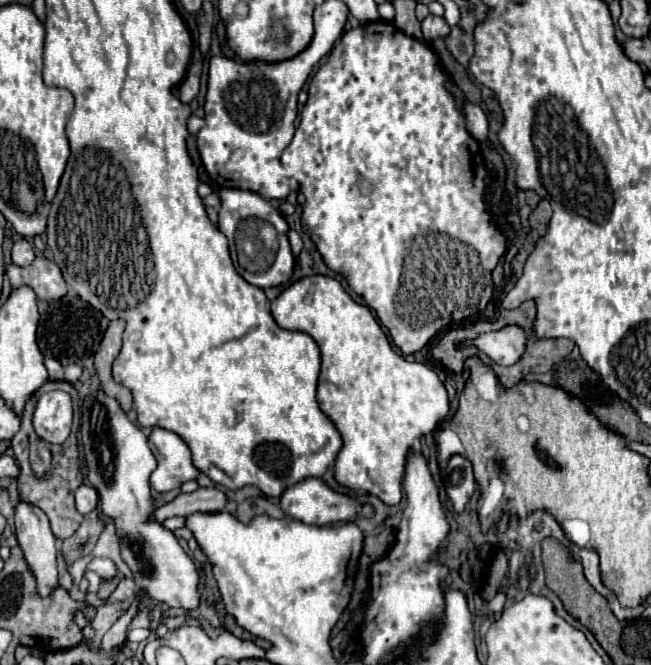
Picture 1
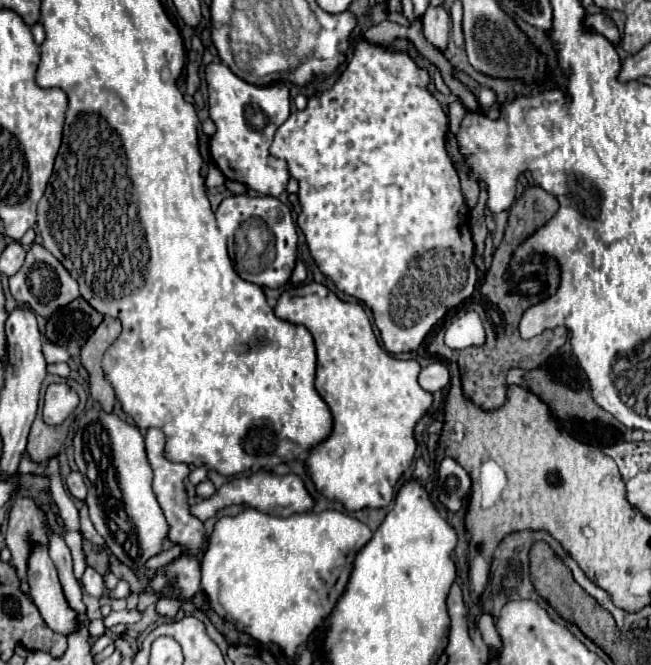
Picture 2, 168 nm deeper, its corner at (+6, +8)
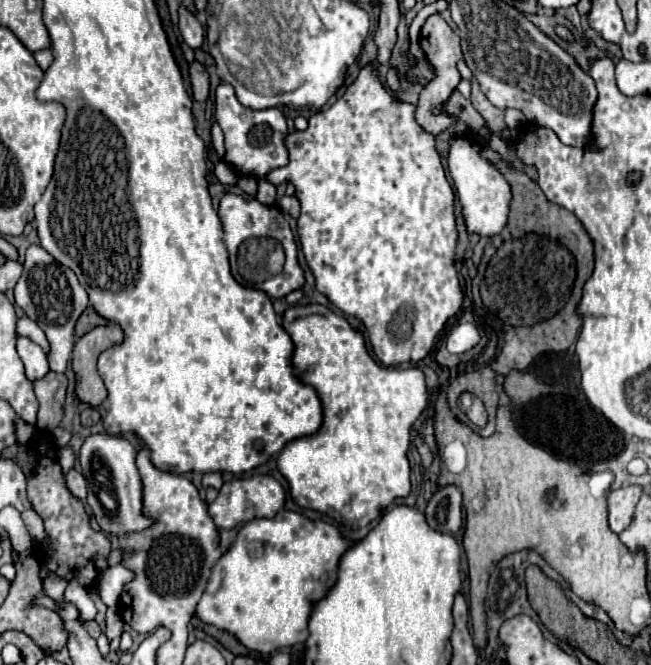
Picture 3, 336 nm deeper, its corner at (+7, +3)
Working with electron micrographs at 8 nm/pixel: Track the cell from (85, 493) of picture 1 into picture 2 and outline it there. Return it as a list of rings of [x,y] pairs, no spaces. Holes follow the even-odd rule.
[[[71,472],[71,474],[67,476],[67,488],[69,488],[69,494],[71,494],[75,500],[79,500],[79,502],[85,500],[87,490],[85,490],[85,484],[83,484],[83,476],[81,476],[79,472]]]

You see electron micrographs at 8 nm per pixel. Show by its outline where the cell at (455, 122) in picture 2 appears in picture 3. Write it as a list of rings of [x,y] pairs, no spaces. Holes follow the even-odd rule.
[[[430,15],[420,31],[420,45],[422,45],[422,51],[430,63],[430,67],[434,69],[434,79],[422,89],[420,93],[420,101],[416,105],[416,121],[418,124],[432,133],[432,135],[438,135],[442,133],[444,129],[448,129],[456,117],[448,115],[446,112],[440,115],[432,114],[432,109],[438,107],[438,105],[444,105],[452,95],[452,91],[458,87],[460,83],[460,73],[456,69],[456,63],[462,59],[462,49],[460,49],[460,37],[456,31],[450,29],[450,25],[440,17],[440,15]]]

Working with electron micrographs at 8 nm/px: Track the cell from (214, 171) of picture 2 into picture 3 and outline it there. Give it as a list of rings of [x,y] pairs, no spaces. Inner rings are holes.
[[[221,160],[215,165],[214,174],[220,183],[224,185],[235,185],[238,181],[238,175],[228,164]]]

